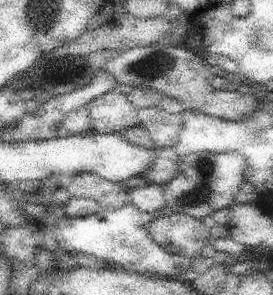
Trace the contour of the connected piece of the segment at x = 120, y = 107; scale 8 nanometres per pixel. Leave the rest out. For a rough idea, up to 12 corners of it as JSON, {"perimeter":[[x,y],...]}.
{"perimeter":[[121,84],[87,105],[92,129],[120,134],[139,124]]}

